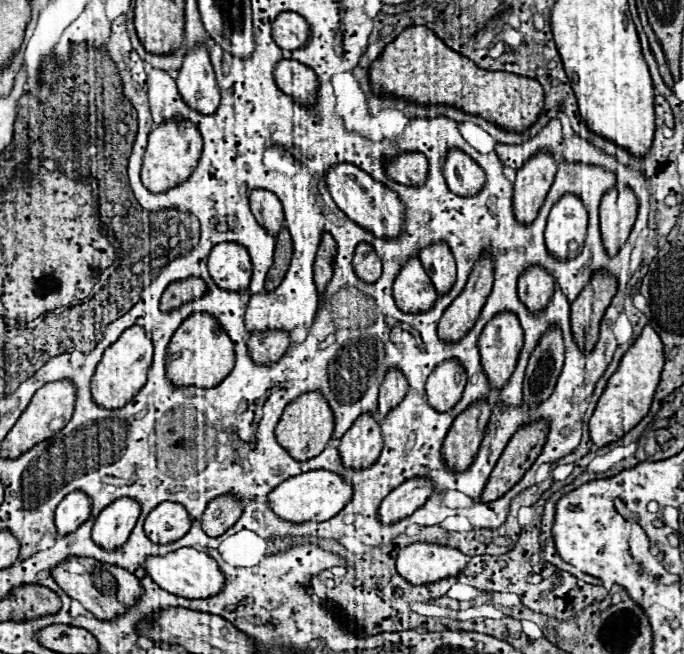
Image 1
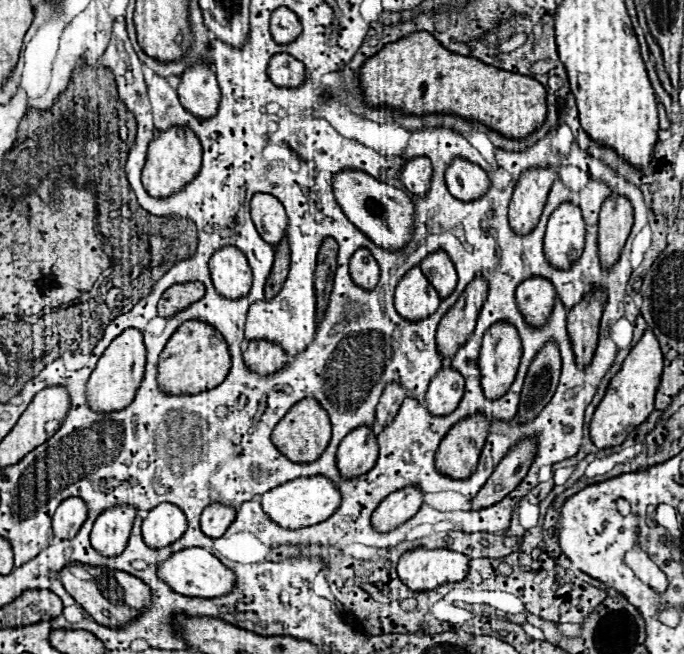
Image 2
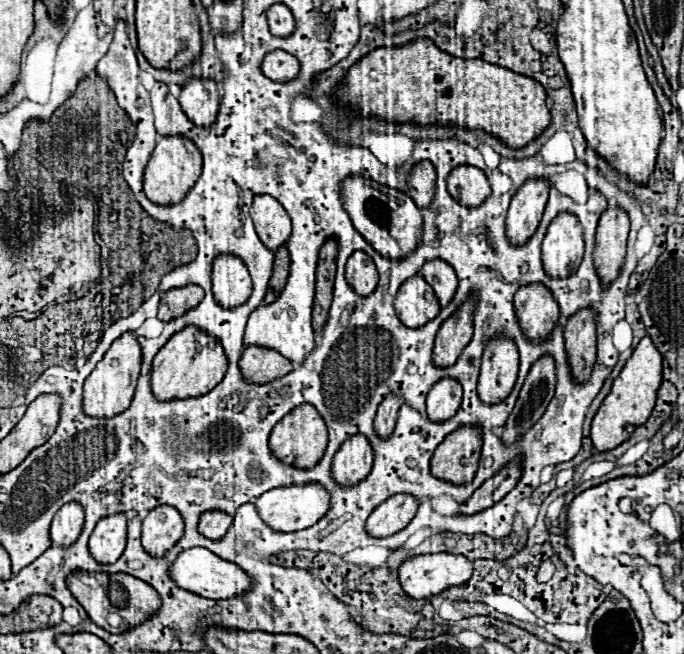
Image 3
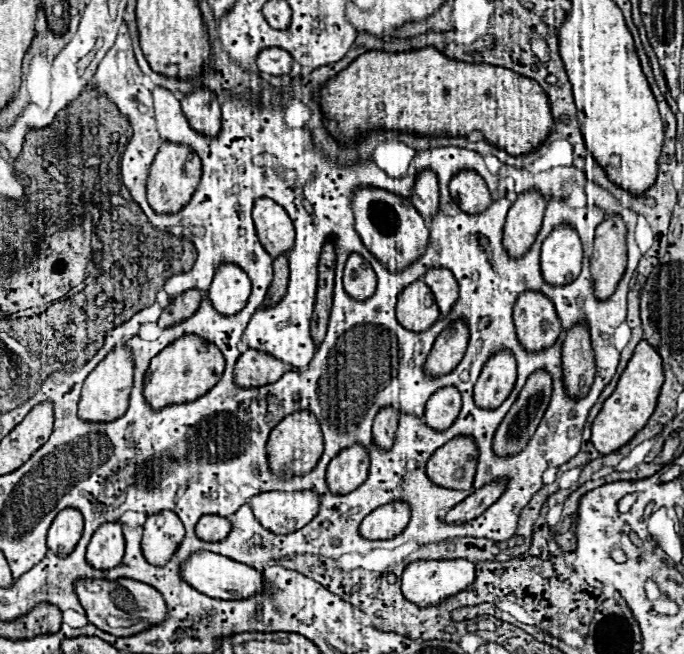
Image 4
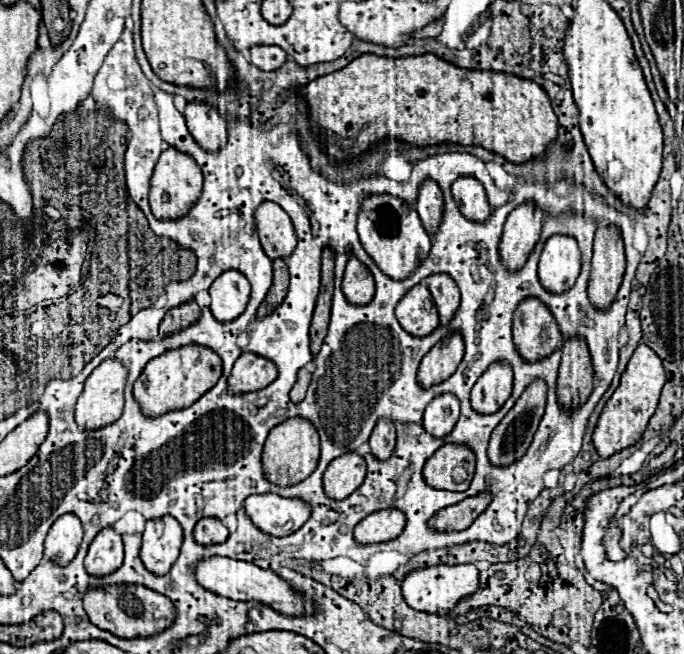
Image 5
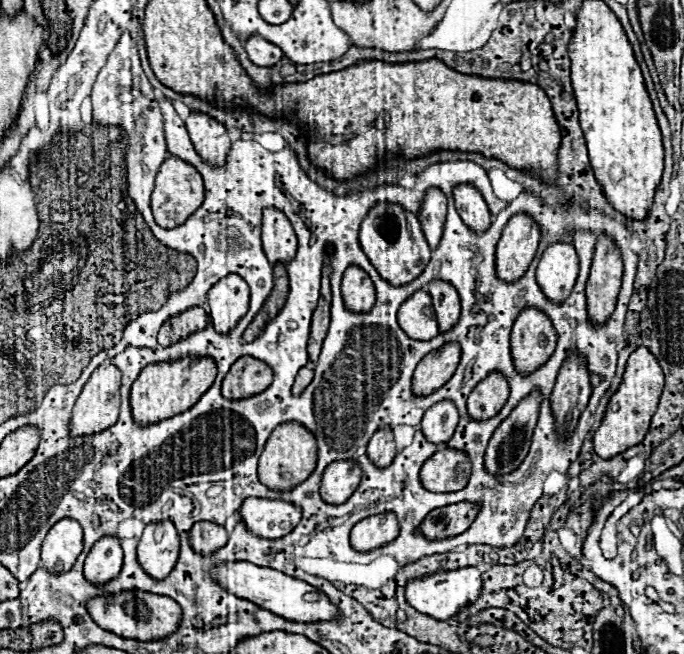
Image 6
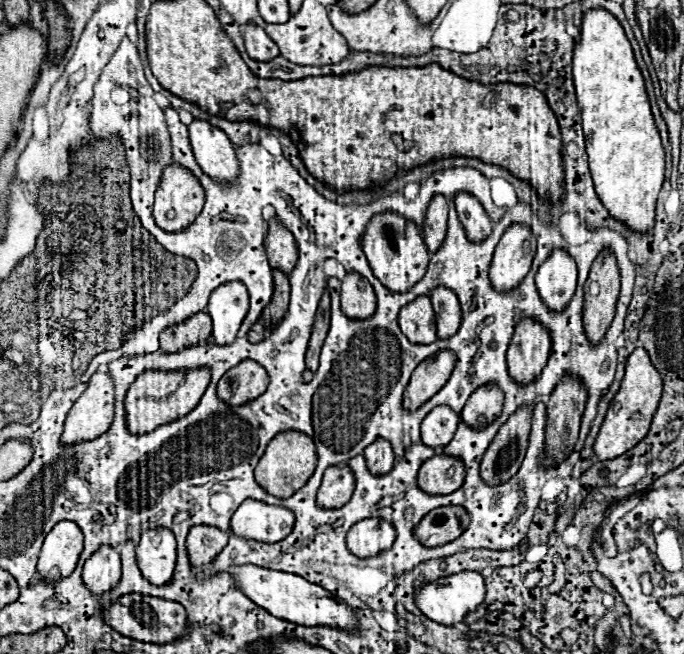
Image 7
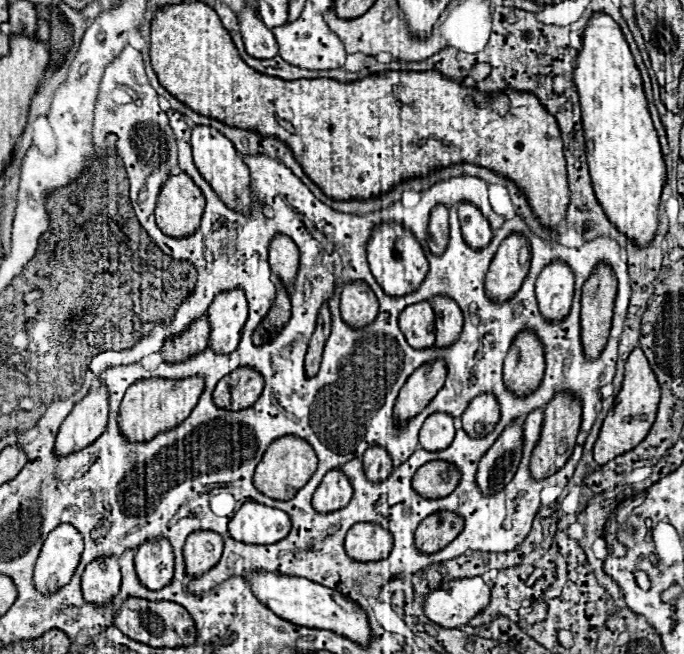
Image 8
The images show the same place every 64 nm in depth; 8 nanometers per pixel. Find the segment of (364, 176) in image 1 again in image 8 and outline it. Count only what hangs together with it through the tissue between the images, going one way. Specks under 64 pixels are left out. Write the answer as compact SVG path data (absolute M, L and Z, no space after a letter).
M400 222L376 224L372 228L366 252L368 252L370 270L376 278L376 282L390 296L406 296L408 292L414 292L422 284L424 276L428 274L428 260L426 260L426 254L422 250L422 244Z

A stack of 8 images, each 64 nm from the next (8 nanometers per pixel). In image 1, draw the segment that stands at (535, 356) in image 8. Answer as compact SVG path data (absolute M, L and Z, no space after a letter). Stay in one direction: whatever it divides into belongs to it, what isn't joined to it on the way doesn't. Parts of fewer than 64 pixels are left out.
M530 266L518 278L518 296L528 310L542 310L554 292L554 278L542 266Z

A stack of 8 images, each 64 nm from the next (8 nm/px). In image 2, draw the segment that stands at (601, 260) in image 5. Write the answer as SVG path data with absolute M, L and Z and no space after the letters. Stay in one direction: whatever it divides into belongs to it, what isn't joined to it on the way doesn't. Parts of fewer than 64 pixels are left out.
M610 194L600 210L600 230L598 230L598 254L602 264L608 268L616 264L626 238L630 236L634 224L634 210L628 198Z

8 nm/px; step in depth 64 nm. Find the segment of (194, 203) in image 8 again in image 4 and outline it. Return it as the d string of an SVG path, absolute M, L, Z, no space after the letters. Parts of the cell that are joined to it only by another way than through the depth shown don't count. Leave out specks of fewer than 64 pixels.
M164 142L158 148L158 154L150 166L150 174L146 182L148 204L152 204L156 212L178 212L192 198L192 192L200 182L200 174L202 174L200 158L190 146L178 142Z

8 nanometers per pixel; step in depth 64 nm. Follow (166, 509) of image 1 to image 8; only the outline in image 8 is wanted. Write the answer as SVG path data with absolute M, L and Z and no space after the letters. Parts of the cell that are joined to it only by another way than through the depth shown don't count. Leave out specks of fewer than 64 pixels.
M168 538L144 540L136 550L136 574L146 588L160 590L170 584L174 574L174 550Z

